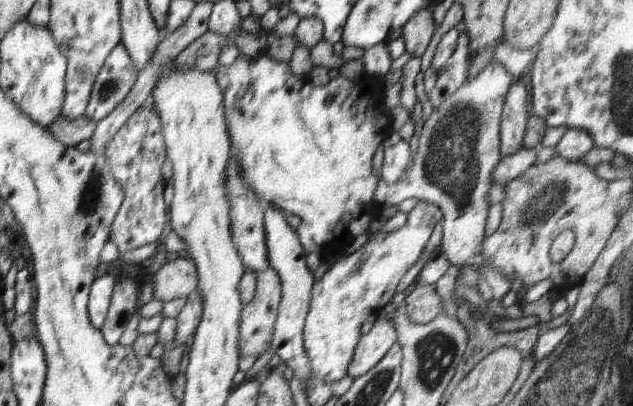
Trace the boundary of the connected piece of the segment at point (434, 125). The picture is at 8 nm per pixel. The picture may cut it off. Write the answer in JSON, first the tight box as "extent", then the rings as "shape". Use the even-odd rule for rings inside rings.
{"extent":[374,59,515,303],"shape":[[[494,59],[476,77],[466,79],[449,99],[443,101],[438,109],[432,110],[430,117],[424,122],[422,132],[415,137],[414,159],[405,176],[393,185],[380,182],[374,194],[375,201],[379,201],[386,208],[410,198],[437,205],[443,213],[441,248],[448,258],[449,265],[458,265],[462,268],[476,267],[476,271],[480,273],[478,293],[486,301],[498,299],[500,303],[509,292],[511,281],[505,278],[505,275],[499,274],[479,253],[485,238],[484,227],[490,207],[487,197],[491,186],[490,174],[502,158],[499,150],[501,113],[506,94],[514,79],[515,77]]]}

